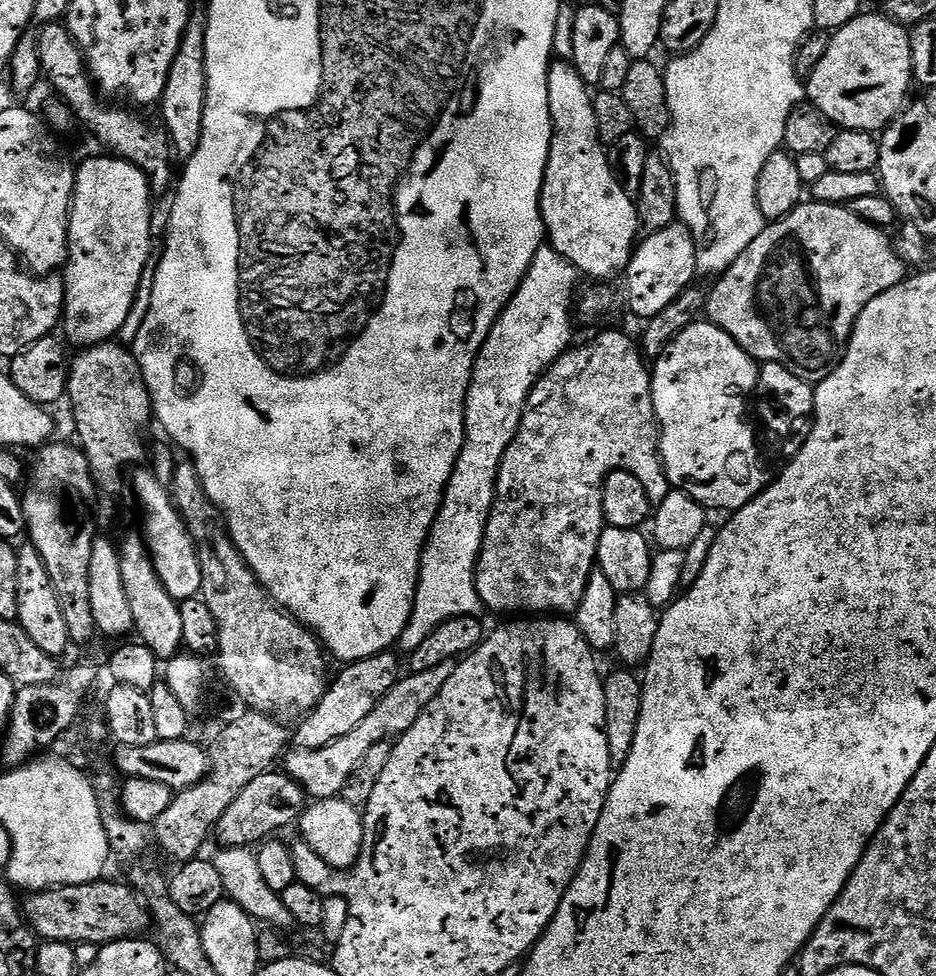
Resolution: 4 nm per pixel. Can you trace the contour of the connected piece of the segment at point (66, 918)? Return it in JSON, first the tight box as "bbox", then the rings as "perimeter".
{"bbox":[23,878,150,946],"perimeter":[[[109,878],[93,880],[91,884],[64,884],[61,888],[48,888],[45,892],[33,892],[23,901],[25,916],[32,925],[33,931],[41,941],[57,940],[63,944],[81,946],[80,944],[96,944],[103,946],[115,940],[127,940],[139,937],[150,928],[150,913],[145,901],[127,883],[115,884]]]}

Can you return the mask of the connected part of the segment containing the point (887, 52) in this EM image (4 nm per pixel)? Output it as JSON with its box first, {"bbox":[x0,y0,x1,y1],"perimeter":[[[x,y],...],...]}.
{"bbox":[804,12,914,134],"perimeter":[[[862,12],[860,15],[848,22],[846,26],[840,28],[836,33],[833,33],[829,40],[831,41],[823,52],[820,60],[817,62],[814,70],[811,72],[808,80],[806,78],[804,85],[807,101],[811,104],[811,107],[818,109],[824,117],[839,129],[862,130],[873,134],[883,131],[899,116],[900,112],[903,111],[908,90],[910,86],[912,87],[914,82],[912,74],[912,39],[907,27],[897,23],[891,17],[888,17],[883,13],[878,12],[878,14],[867,14],[867,12]]]}

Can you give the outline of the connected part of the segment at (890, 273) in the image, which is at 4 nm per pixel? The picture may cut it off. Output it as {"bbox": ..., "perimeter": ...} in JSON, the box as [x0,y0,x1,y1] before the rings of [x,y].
{"bbox":[706,202,906,385],"perimeter":[[[801,202],[790,215],[783,216],[781,220],[773,220],[765,226],[762,234],[758,234],[758,238],[754,238],[754,242],[750,242],[750,246],[742,250],[740,257],[727,268],[724,275],[713,283],[716,285],[713,286],[712,292],[710,288],[706,296],[707,319],[722,330],[726,330],[726,334],[730,334],[730,338],[734,338],[734,342],[738,342],[738,346],[742,346],[742,350],[746,350],[746,354],[750,354],[753,360],[765,364],[781,364],[786,366],[786,370],[790,370],[790,374],[798,374],[798,378],[802,378],[806,383],[818,385],[826,378],[830,378],[832,371],[840,365],[842,358],[848,353],[852,331],[862,310],[866,310],[866,306],[870,306],[874,298],[886,294],[886,290],[898,286],[906,278],[905,262],[900,257],[897,245],[893,241],[892,244],[888,241],[888,235],[885,229],[875,228],[870,222],[858,218],[858,214],[854,214],[851,207],[843,204]]]}

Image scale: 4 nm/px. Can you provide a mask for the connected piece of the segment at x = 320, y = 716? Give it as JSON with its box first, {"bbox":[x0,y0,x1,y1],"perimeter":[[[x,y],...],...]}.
{"bbox":[294,650,401,750],"perimeter":[[[389,650],[379,652],[376,656],[371,656],[365,660],[351,661],[340,673],[335,673],[334,679],[328,685],[328,692],[320,699],[317,708],[313,708],[307,716],[299,721],[300,724],[294,728],[294,744],[297,748],[306,750],[318,750],[326,746],[331,740],[342,738],[354,730],[366,719],[366,714],[370,714],[382,702],[382,698],[401,679],[400,664],[396,661],[397,653]]]}

